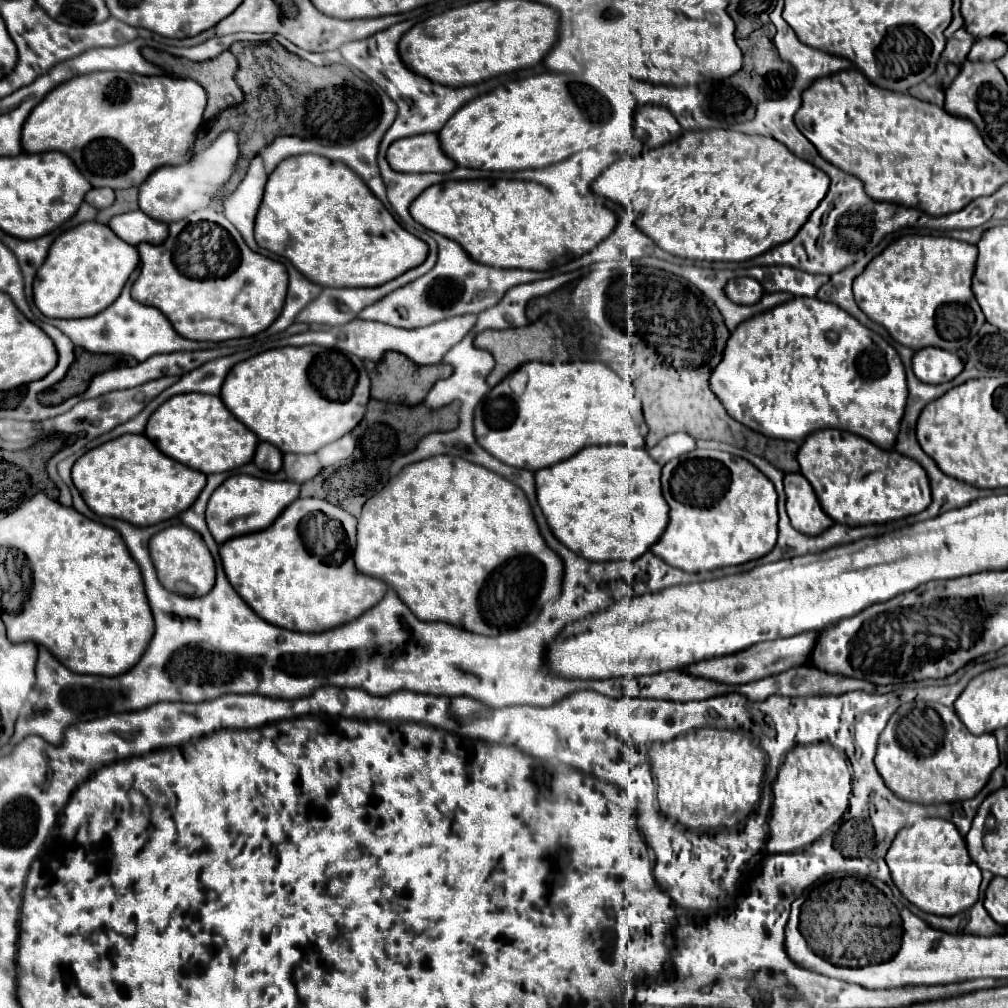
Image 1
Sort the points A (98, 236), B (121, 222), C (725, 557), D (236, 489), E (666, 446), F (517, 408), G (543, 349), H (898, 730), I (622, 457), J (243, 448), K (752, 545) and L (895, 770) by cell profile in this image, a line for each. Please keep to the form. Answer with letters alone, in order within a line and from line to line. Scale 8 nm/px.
A
B
C K
D
E
F
G
H L
I
J

